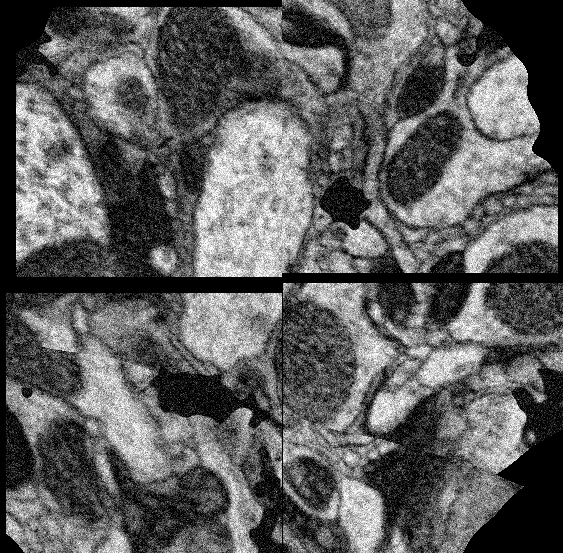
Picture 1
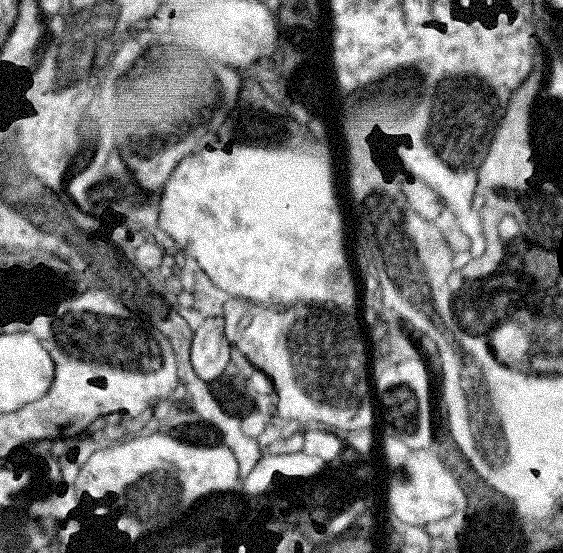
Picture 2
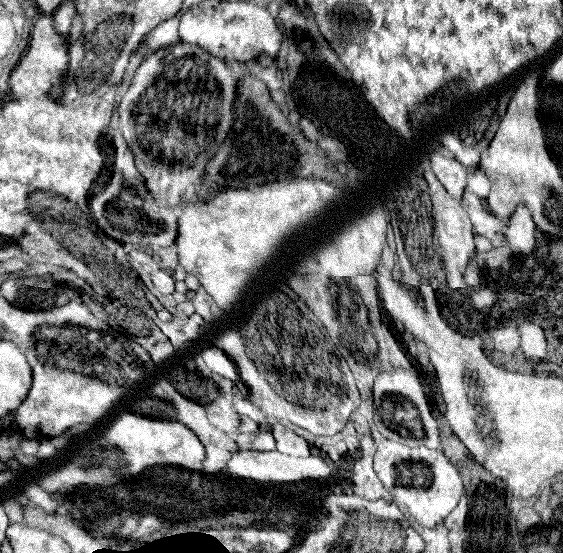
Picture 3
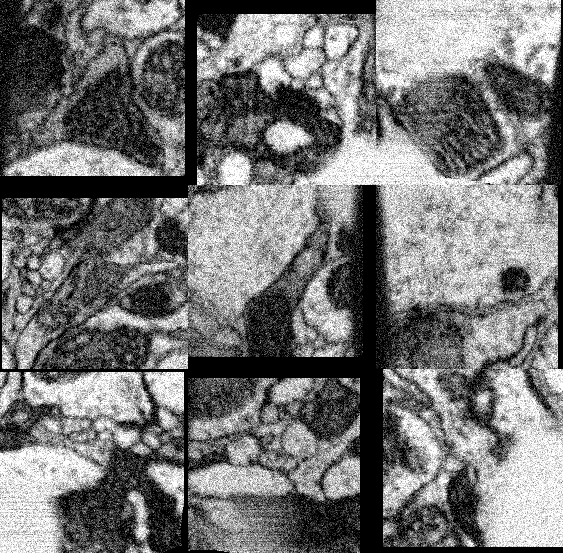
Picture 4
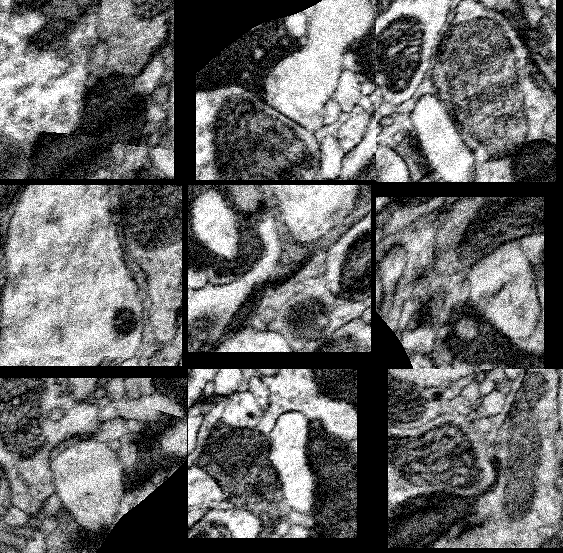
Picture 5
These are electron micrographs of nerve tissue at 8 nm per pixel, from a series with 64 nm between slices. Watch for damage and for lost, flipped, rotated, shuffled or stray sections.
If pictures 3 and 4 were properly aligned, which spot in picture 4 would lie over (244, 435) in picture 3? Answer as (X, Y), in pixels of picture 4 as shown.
(286, 455)

